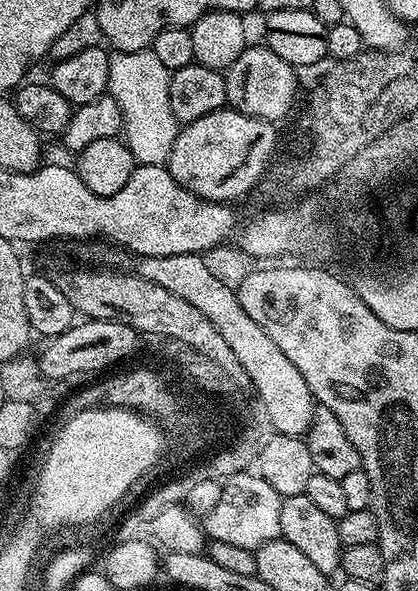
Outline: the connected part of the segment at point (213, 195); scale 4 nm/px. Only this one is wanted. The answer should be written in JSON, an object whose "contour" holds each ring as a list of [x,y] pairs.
{"contour":[[[230,106],[213,110],[213,114],[205,114],[205,118],[197,118],[197,122],[189,122],[180,127],[173,142],[173,150],[167,155],[167,173],[194,196],[200,196],[203,200],[232,202],[238,196],[245,195],[262,176],[264,179],[277,152],[275,128],[276,125],[270,120],[246,116]]]}

